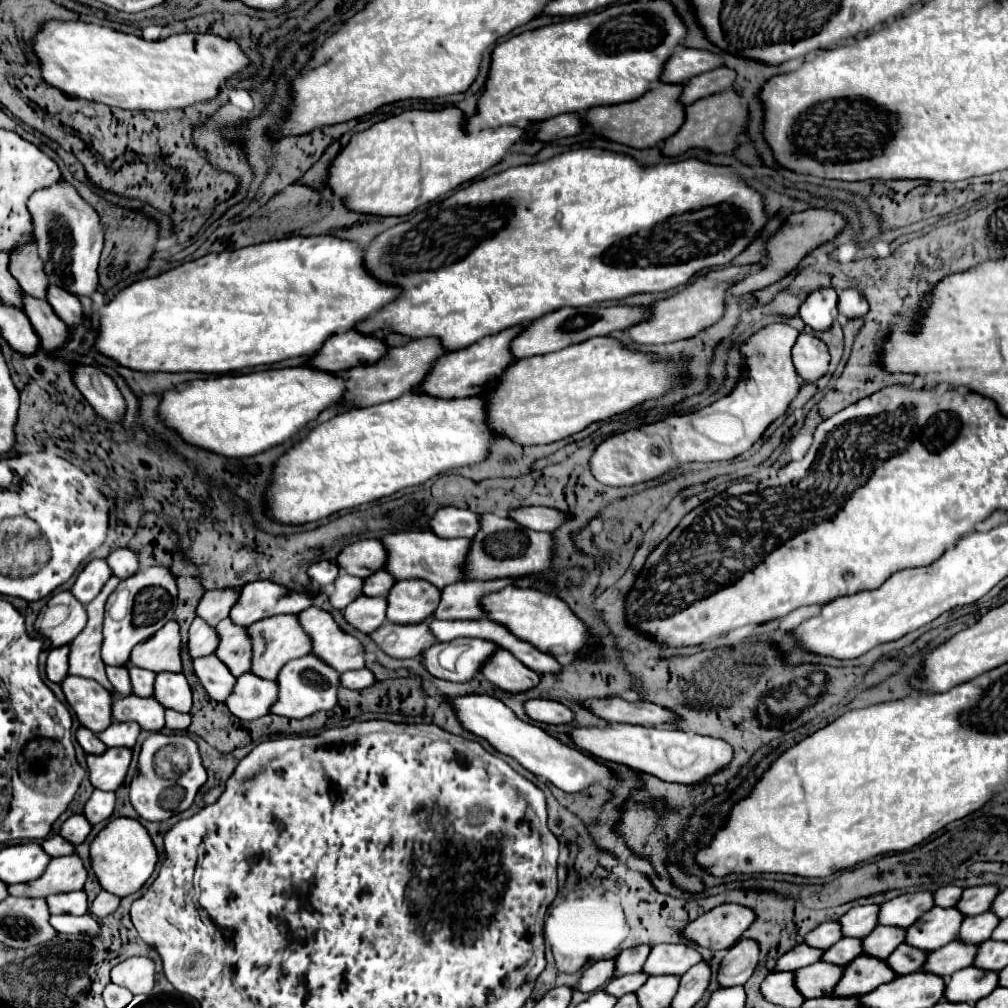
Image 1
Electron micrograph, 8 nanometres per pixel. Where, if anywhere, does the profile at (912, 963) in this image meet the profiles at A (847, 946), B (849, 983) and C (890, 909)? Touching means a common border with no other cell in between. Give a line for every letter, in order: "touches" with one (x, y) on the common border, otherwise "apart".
A: apart
B: touches (890, 968)
C: apart

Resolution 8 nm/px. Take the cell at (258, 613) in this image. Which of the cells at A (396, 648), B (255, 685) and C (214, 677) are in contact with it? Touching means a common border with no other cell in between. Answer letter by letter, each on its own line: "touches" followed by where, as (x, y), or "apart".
A: apart
B: apart
C: apart

